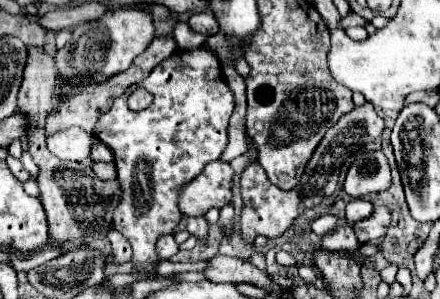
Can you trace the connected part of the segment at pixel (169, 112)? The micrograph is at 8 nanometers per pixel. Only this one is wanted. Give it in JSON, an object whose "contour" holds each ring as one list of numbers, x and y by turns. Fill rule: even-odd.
{"contour":[[203,46,197,50,177,50,173,56,163,60,153,72,127,88,123,96,119,96,113,106,97,120,95,136,113,150,117,178,123,188,123,200,115,208,113,226,131,242,133,248,133,264,139,272,153,272,153,264,159,260,155,252,155,240,161,234,173,234,175,226,181,220,181,212,177,208,177,194,181,186,195,176,201,174,203,166,217,160,227,146,227,122,233,112,233,94,225,84,225,76,221,74,219,60,215,54,205,50],[135,88,145,88,153,94,153,104,141,112,131,112,127,108,127,96]]}

